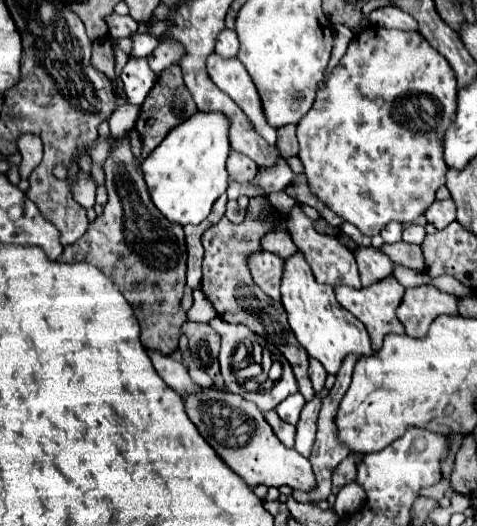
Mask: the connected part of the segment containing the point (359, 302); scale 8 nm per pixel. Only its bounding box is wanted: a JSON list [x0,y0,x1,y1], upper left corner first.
[335,277,405,351]

